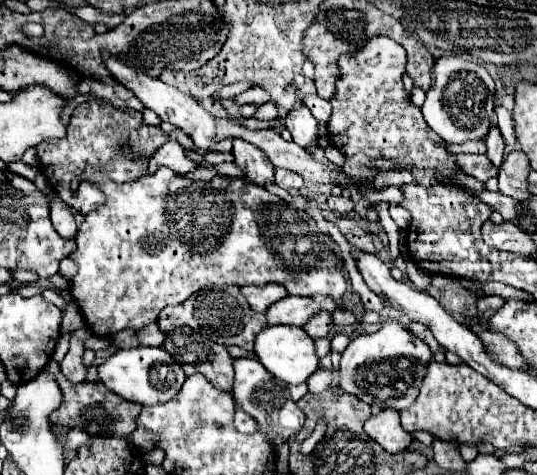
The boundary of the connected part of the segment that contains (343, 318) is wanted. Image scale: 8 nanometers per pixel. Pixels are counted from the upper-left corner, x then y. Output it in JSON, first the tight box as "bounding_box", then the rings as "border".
{"bounding_box":[332,309,356,325],"border":[[[340,309],[332,313],[332,317],[334,317],[334,325],[352,325],[356,321],[356,315],[350,309]]]}

